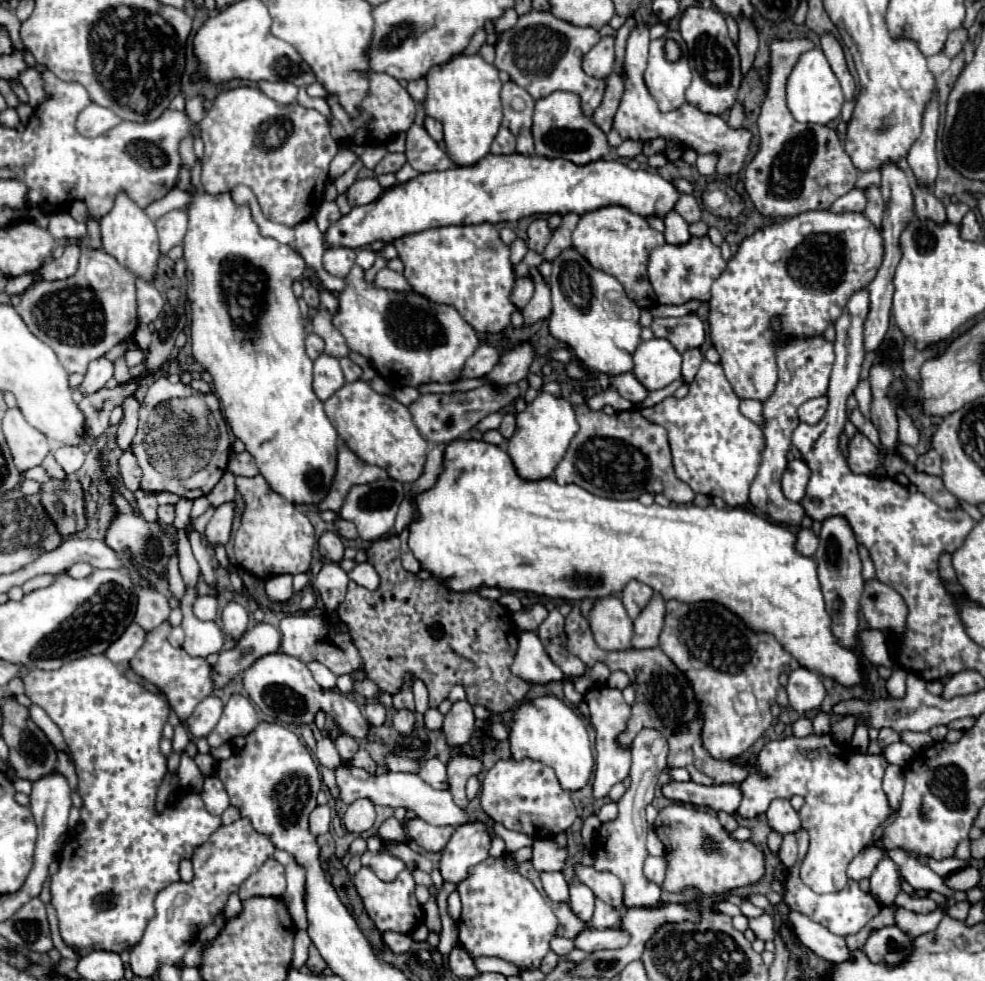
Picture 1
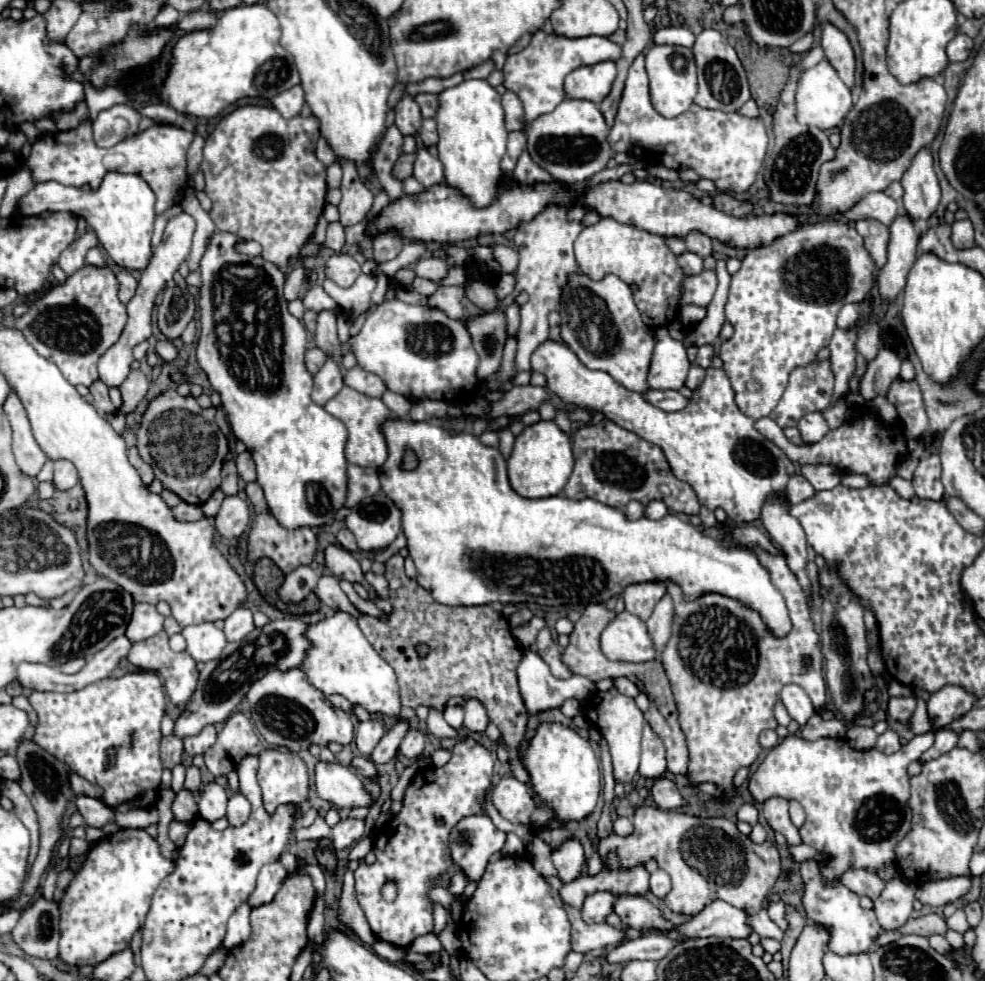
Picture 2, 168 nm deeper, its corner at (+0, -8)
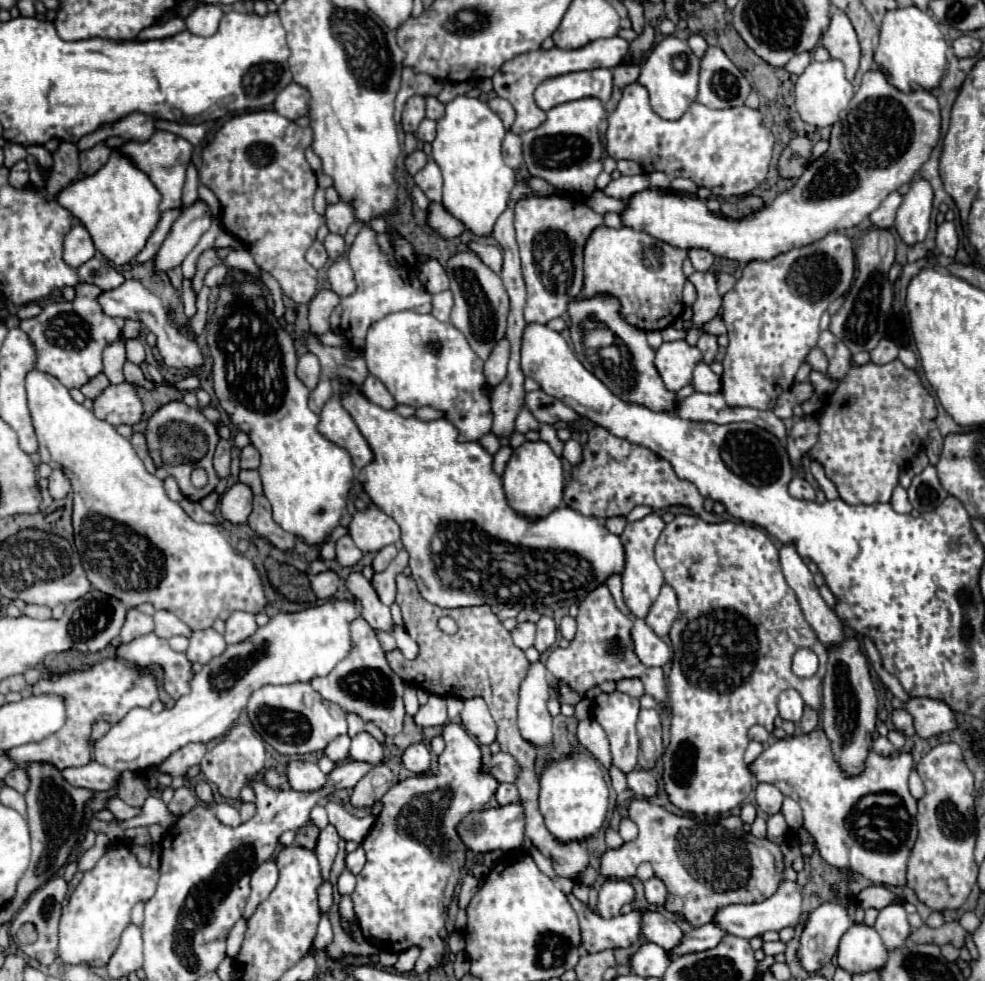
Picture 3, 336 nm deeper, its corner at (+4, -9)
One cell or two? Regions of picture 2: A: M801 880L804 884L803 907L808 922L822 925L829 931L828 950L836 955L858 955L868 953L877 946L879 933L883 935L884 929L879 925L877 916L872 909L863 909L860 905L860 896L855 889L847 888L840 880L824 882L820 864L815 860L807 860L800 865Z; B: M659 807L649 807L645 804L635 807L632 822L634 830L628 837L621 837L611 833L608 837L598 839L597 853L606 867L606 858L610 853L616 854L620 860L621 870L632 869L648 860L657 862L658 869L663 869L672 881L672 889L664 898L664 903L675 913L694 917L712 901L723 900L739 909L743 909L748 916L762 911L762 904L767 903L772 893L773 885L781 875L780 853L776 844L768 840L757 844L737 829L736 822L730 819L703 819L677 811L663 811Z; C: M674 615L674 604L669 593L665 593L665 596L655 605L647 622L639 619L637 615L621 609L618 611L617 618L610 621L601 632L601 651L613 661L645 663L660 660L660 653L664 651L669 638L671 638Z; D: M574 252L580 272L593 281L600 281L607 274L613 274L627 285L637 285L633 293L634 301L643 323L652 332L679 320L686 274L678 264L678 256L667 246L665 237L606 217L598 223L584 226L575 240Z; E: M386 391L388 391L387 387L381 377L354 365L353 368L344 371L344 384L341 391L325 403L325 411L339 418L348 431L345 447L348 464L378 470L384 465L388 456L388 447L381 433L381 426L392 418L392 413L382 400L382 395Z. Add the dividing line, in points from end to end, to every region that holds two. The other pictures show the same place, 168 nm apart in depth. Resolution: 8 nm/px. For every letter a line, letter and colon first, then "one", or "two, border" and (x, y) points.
A: one
B: one
C: two, border (646, 622), (648, 635), (654, 649), (659, 654)
D: one
E: two, border (344, 384), (346, 383), (368, 396), (381, 398)

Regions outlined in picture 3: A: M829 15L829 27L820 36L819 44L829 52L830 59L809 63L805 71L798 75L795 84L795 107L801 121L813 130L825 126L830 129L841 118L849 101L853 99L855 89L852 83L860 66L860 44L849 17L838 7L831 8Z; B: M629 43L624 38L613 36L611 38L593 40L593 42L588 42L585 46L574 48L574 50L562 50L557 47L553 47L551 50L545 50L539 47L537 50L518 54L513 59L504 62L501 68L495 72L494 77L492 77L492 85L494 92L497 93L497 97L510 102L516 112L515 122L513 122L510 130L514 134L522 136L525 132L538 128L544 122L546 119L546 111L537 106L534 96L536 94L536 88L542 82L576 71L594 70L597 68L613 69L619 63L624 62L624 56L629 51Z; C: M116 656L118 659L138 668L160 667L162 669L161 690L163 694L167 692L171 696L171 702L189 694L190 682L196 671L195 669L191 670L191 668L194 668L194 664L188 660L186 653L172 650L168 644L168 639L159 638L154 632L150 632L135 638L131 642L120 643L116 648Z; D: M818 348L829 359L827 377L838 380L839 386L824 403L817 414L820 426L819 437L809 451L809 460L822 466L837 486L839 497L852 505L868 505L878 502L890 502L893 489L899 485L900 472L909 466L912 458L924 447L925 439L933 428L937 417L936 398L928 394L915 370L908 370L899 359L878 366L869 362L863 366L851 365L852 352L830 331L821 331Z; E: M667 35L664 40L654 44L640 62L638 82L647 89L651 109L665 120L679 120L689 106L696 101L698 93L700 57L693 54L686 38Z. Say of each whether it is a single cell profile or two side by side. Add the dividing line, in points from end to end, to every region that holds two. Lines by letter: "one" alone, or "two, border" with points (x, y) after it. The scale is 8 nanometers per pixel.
A: two, border (830, 58), (832, 57), (842, 63), (845, 76), (852, 82)
B: one
C: one
D: one
E: one

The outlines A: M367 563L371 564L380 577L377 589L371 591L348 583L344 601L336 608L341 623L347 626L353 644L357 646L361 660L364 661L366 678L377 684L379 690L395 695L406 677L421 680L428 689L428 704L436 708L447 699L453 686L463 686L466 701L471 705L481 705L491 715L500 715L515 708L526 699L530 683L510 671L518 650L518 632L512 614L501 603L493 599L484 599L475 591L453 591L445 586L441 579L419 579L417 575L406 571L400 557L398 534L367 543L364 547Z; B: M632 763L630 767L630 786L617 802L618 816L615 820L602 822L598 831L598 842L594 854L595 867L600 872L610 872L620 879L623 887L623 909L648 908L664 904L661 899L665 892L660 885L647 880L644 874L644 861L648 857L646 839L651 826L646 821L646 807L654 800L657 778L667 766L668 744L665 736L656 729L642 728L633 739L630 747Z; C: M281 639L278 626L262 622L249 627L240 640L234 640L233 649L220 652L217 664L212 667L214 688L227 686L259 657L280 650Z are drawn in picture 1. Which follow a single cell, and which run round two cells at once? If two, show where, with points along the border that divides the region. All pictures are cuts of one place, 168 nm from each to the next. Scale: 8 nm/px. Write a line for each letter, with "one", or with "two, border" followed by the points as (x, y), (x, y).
A: one
B: one
C: one

